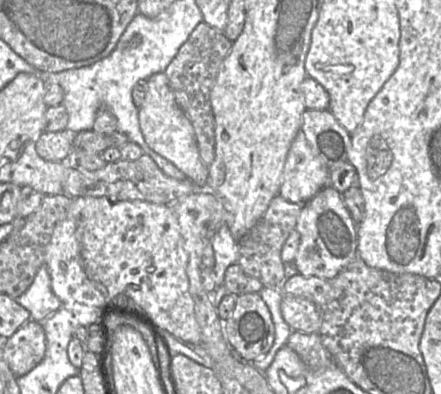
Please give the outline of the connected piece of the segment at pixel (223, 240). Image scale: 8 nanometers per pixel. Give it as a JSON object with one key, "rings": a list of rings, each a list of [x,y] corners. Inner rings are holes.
{"rings":[[[223,225],[211,239],[215,256],[213,270],[216,275],[216,289],[224,283],[226,269],[237,262],[238,241],[235,241],[228,226]]]}

